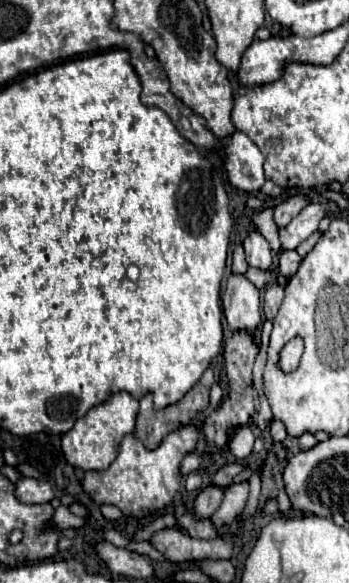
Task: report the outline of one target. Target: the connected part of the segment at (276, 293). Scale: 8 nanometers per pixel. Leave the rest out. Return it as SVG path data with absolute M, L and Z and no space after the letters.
M272 284L272 286L266 288L266 294L264 294L264 316L266 318L274 318L278 314L282 298L284 298L284 288L282 286Z

